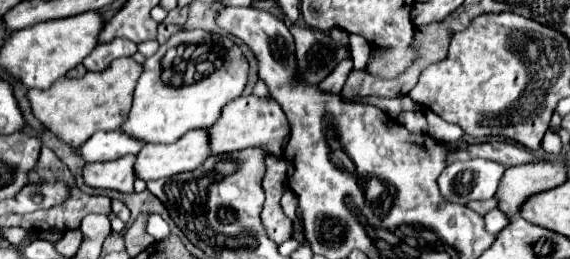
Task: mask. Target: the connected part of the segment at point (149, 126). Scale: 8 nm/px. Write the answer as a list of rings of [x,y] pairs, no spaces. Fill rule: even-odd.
[[[181,30],[171,36],[159,50],[143,62],[143,74],[139,76],[135,88],[133,108],[129,112],[127,122],[119,128],[123,134],[131,134],[131,138],[139,138],[143,144],[171,144],[179,140],[185,132],[195,128],[209,128],[221,114],[221,108],[241,96],[247,82],[247,60],[241,54],[241,48],[233,44],[233,36],[225,34],[209,34],[205,30]],[[187,62],[193,64],[191,76],[187,74]]]

